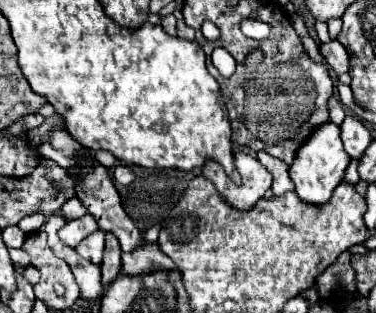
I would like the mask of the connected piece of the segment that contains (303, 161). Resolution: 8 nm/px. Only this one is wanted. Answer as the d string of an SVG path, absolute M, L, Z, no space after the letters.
M326 122L324 126L314 128L314 132L306 138L306 142L296 150L294 162L290 166L290 178L296 186L296 194L310 204L324 204L332 190L342 182L344 170L350 162L350 156L344 152L342 140L340 140L340 128L332 122Z

